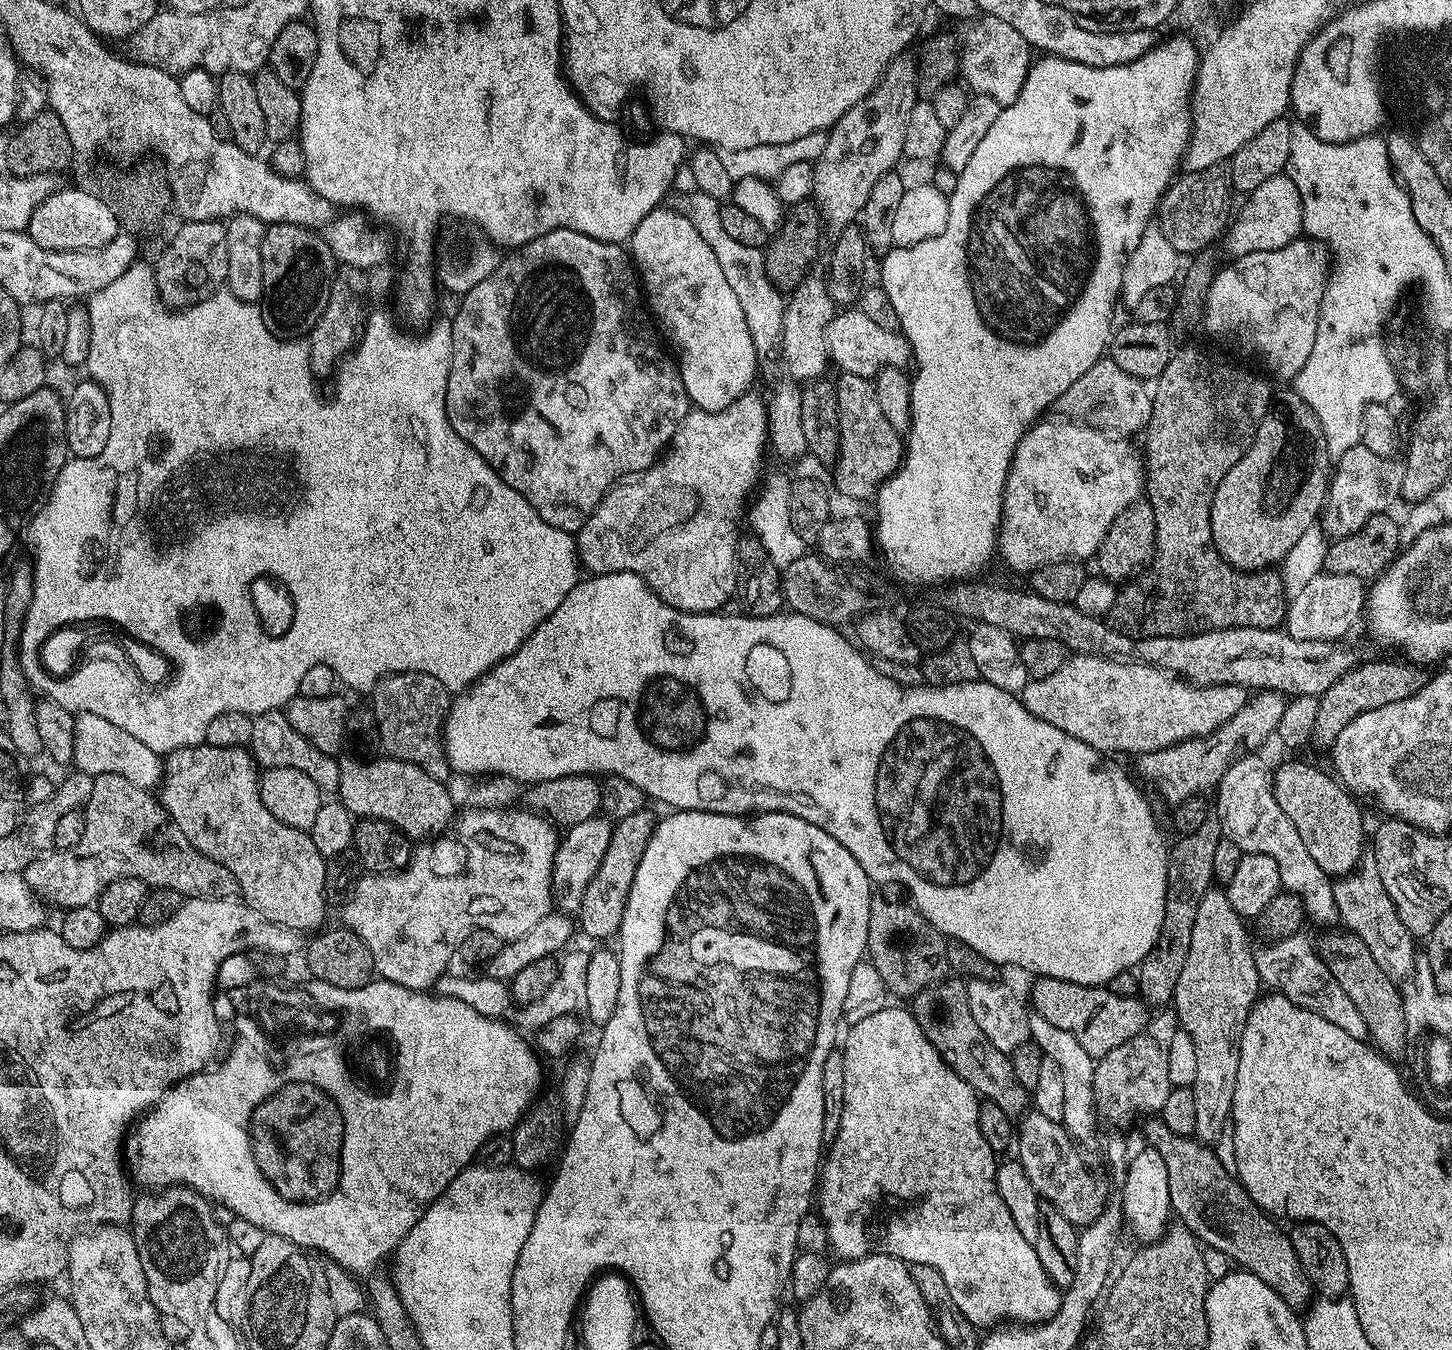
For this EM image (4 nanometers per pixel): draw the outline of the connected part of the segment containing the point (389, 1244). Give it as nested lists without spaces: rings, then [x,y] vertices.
[[[373,978],[369,984],[361,988],[339,988],[338,986],[312,982],[312,985],[307,985],[306,998],[319,1006],[320,1013],[314,1018],[304,1018],[304,1028],[310,1029],[306,1034],[297,1034],[293,1040],[284,1043],[286,1054],[282,1062],[274,1062],[273,1060],[247,1060],[246,1058],[241,1058],[240,1051],[231,1050],[227,1053],[228,1057],[225,1058],[224,1065],[222,1065],[217,1072],[205,1070],[203,1072],[197,1072],[194,1076],[188,1076],[185,1080],[179,1080],[178,1083],[172,1085],[172,1087],[168,1089],[165,1096],[162,1097],[147,1114],[139,1117],[138,1123],[131,1129],[130,1135],[126,1140],[126,1164],[130,1169],[131,1183],[135,1185],[137,1189],[139,1189],[138,1187],[140,1187],[140,1190],[151,1189],[148,1188],[151,1184],[154,1186],[153,1189],[156,1190],[187,1185],[187,1187],[194,1189],[195,1192],[200,1193],[201,1196],[211,1198],[217,1205],[219,1205],[218,1203],[225,1204],[225,1206],[232,1211],[231,1215],[233,1217],[245,1220],[246,1222],[254,1222],[254,1226],[258,1226],[266,1234],[281,1236],[290,1242],[294,1242],[299,1248],[311,1250],[313,1253],[321,1252],[322,1255],[329,1256],[329,1261],[331,1261],[333,1265],[339,1265],[349,1274],[368,1272],[371,1268],[378,1267],[379,1264],[383,1262],[384,1256],[388,1258],[393,1255],[399,1243],[406,1238],[411,1227],[426,1214],[428,1208],[431,1207],[435,1200],[443,1194],[452,1182],[454,1182],[454,1178],[457,1178],[458,1174],[463,1171],[464,1168],[471,1165],[473,1161],[481,1155],[484,1145],[487,1144],[492,1137],[511,1133],[517,1122],[521,1120],[525,1112],[532,1107],[534,1101],[539,1097],[536,1095],[539,1094],[540,1083],[544,1080],[544,1068],[540,1065],[539,1058],[541,1059],[541,1057],[534,1051],[533,1045],[529,1043],[529,1041],[528,1045],[527,1042],[519,1036],[521,1033],[517,1031],[511,1023],[509,1023],[509,1025],[503,1024],[503,1019],[495,1016],[483,1016],[478,1013],[477,1010],[468,1006],[466,1002],[459,1001],[458,998],[437,996],[428,990],[415,992],[406,986],[398,986],[394,982],[379,978]]]

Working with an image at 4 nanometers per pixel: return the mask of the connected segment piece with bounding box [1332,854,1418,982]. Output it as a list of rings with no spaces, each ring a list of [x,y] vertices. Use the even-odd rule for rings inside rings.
[[[1371,854],[1361,856],[1354,871],[1339,877],[1333,883],[1332,889],[1339,923],[1347,931],[1362,938],[1366,950],[1370,950],[1371,956],[1374,957],[1374,962],[1382,966],[1382,970],[1391,980],[1407,981],[1416,971],[1417,941],[1412,932],[1406,930],[1402,918],[1398,918],[1398,910],[1390,894],[1386,894],[1386,886],[1382,886],[1382,878],[1378,874],[1375,858]]]

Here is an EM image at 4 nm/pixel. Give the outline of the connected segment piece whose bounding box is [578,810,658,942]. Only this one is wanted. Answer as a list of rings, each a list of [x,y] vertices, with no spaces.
[[[641,810],[629,816],[619,817],[615,821],[610,846],[606,846],[606,854],[580,899],[579,931],[585,932],[597,942],[604,942],[607,936],[615,937],[622,926],[622,914],[630,898],[630,886],[634,886],[634,874],[638,870],[638,862],[642,862],[642,854],[646,852],[646,842],[650,842],[658,823],[658,816],[648,811]]]

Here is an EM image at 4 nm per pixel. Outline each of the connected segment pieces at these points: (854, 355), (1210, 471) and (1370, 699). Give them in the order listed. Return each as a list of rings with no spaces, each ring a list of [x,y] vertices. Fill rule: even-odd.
[[[852,306],[847,310],[837,311],[831,322],[828,324],[828,355],[831,363],[840,367],[841,373],[849,372],[869,378],[875,377],[877,372],[884,368],[904,368],[912,360],[912,347],[908,340],[899,331],[887,328],[884,324],[879,324],[872,316],[867,316],[864,312],[859,312],[859,307]]]
[[[1177,347],[1172,353],[1170,362],[1166,362],[1166,370],[1156,377],[1154,381],[1156,392],[1151,393],[1152,397],[1152,417],[1148,423],[1146,431],[1143,433],[1144,448],[1142,444],[1142,455],[1144,458],[1150,458],[1150,463],[1146,465],[1146,501],[1158,502],[1152,508],[1152,521],[1156,523],[1156,553],[1152,555],[1150,567],[1143,574],[1127,581],[1117,591],[1116,601],[1110,613],[1111,627],[1120,633],[1121,637],[1128,636],[1149,636],[1155,638],[1158,636],[1197,636],[1200,632],[1209,632],[1210,630],[1222,630],[1223,628],[1280,628],[1286,620],[1286,595],[1284,596],[1284,580],[1276,573],[1276,570],[1261,570],[1258,572],[1243,572],[1234,566],[1230,566],[1218,554],[1214,546],[1214,538],[1210,530],[1210,506],[1214,502],[1214,490],[1218,490],[1218,482],[1226,478],[1226,470],[1250,450],[1250,446],[1256,437],[1258,426],[1262,418],[1268,412],[1274,399],[1274,388],[1271,388],[1260,376],[1255,376],[1252,372],[1247,372],[1244,368],[1231,368],[1228,364],[1215,364],[1206,353],[1200,348],[1180,348]]]
[[[1368,660],[1357,663],[1355,668],[1351,668],[1330,690],[1326,690],[1318,697],[1320,705],[1318,706],[1318,722],[1314,722],[1314,734],[1311,738],[1313,745],[1324,750],[1331,749],[1332,743],[1362,714],[1371,708],[1386,706],[1390,702],[1398,702],[1418,694],[1422,686],[1426,686],[1430,679],[1429,673],[1421,665],[1396,660]]]

